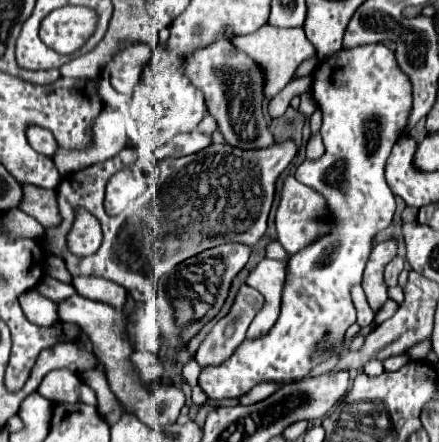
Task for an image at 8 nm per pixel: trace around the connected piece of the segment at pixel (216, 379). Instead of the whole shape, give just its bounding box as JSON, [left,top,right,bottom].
[199,43,413,399]

